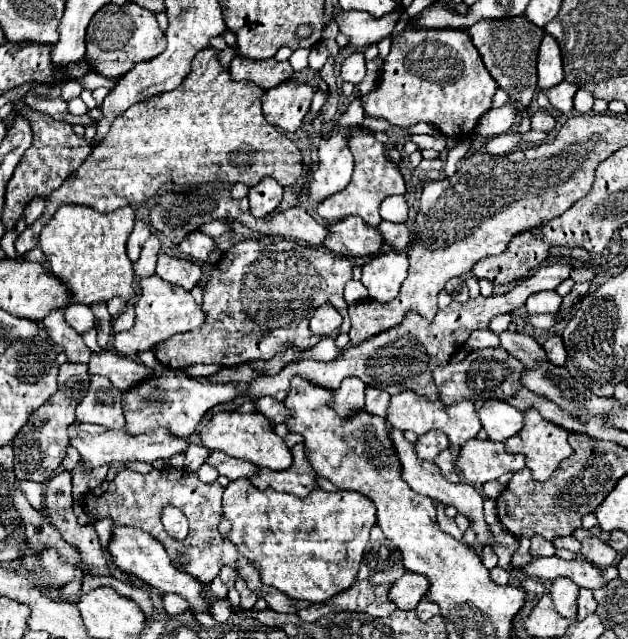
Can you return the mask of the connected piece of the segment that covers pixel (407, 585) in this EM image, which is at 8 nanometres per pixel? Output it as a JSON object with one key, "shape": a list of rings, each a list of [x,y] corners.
{"shape":[[[406,572],[392,588],[388,590],[390,602],[394,602],[400,610],[414,610],[416,602],[426,594],[426,578],[422,574]]]}

